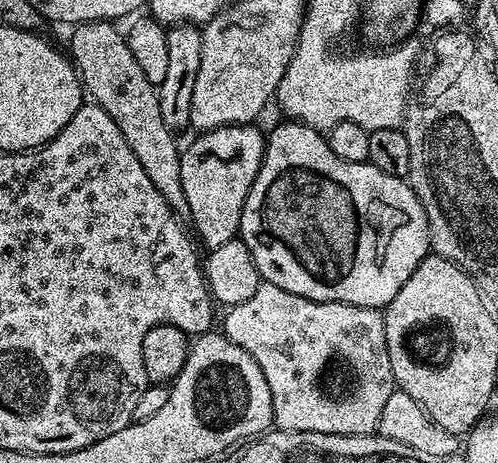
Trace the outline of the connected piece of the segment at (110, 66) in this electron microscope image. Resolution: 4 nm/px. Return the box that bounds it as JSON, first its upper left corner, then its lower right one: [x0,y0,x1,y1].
[70,21,190,220]

